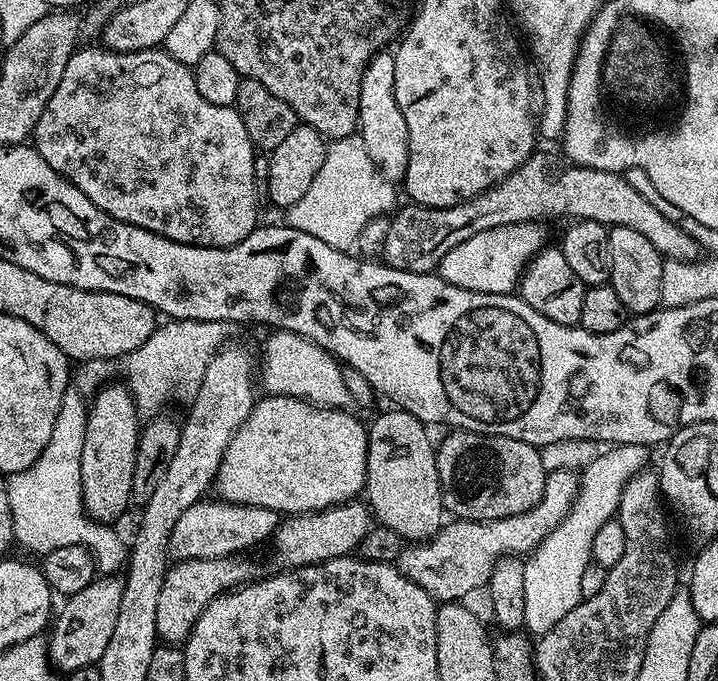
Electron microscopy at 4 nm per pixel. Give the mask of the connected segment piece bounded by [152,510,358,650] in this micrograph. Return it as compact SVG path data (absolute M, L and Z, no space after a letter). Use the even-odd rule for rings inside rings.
M343 510L297 519L261 548L243 548L226 554L180 552L170 557L158 582L152 623L155 643L172 650L179 649L188 643L202 614L214 602L266 581L277 580L294 570L343 557L358 533L356 520L351 514L351 511Z

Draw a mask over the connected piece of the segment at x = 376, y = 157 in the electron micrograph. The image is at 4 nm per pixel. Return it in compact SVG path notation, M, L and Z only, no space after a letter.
M381 50L372 56L361 87L361 109L359 110L358 135L366 145L367 156L377 171L385 179L403 181L411 164L411 140L409 126L404 112L397 102L396 94L396 59L393 53Z

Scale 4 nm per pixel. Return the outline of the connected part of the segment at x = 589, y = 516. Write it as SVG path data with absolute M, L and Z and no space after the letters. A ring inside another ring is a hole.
M626 438L625 440L606 440L607 450L598 458L585 464L579 464L574 471L577 485L575 493L568 503L567 511L553 524L549 532L537 540L536 545L524 554L524 616L532 621L533 626L539 628L541 633L549 632L570 610L574 610L584 601L584 567L588 559L593 559L595 544L601 530L617 515L618 506L626 486L638 474L651 471L656 467L658 444L654 440L642 438Z

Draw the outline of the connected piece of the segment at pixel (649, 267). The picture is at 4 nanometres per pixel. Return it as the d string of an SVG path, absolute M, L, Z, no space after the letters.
M620 226L617 232L611 233L612 245L610 258L612 259L612 279L610 286L622 298L622 306L626 306L629 317L651 318L661 311L662 274L664 273L665 249L656 245L653 233L647 228Z

